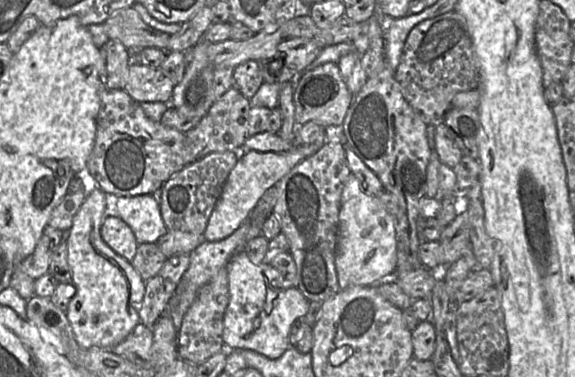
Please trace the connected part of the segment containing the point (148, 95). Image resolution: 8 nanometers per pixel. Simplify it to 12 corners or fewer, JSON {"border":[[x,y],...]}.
{"border":[[132,63],[124,90],[137,102],[168,102],[161,67]]}

